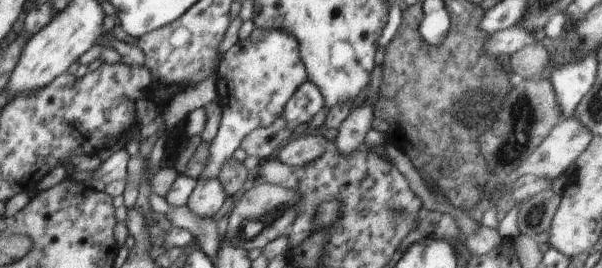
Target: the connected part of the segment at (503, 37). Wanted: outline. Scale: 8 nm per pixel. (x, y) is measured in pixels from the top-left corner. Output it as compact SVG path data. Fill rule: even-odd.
M520 25L505 30L500 30L490 35L484 43L484 51L487 56L509 55L520 52L527 45L534 44L539 39L537 33L529 32Z

